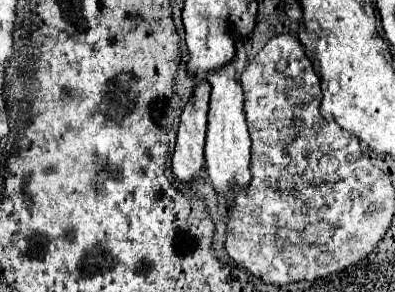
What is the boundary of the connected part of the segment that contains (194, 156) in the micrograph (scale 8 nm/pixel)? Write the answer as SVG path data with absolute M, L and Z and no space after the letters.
M203 79L195 85L193 97L181 113L181 123L177 131L177 147L173 153L173 175L183 183L199 179L199 173L205 165L203 147L205 147L205 129L209 113L209 93L211 85Z

